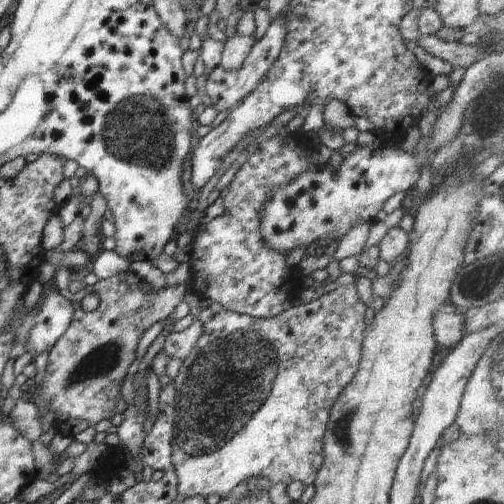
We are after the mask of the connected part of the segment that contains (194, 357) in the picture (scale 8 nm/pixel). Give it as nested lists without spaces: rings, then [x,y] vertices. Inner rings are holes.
[[[354,285],[338,286],[338,288],[311,299],[308,303],[297,306],[288,306],[276,316],[261,319],[248,315],[241,315],[232,311],[216,314],[203,326],[203,333],[194,348],[186,355],[181,362],[179,373],[173,379],[177,389],[176,414],[175,414],[175,436],[173,437],[172,464],[177,476],[177,491],[179,497],[184,500],[192,495],[218,494],[221,499],[227,497],[231,490],[240,483],[247,481],[247,478],[266,477],[273,484],[282,482],[289,485],[298,480],[302,484],[315,482],[319,468],[323,464],[323,436],[327,430],[329,414],[334,406],[338,394],[344,390],[344,386],[352,380],[352,376],[358,370],[360,362],[362,338],[367,321],[364,319],[367,305],[364,304]]]

